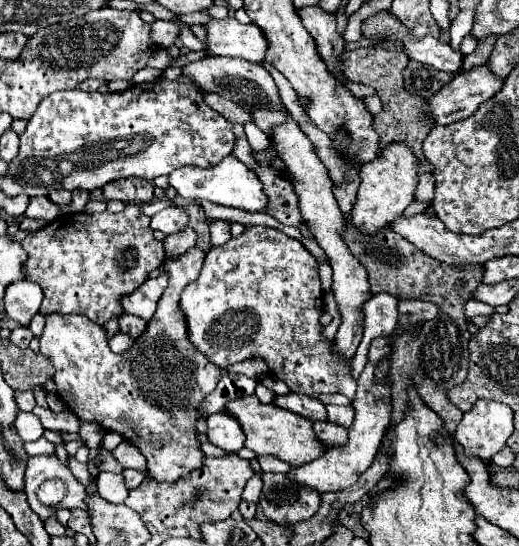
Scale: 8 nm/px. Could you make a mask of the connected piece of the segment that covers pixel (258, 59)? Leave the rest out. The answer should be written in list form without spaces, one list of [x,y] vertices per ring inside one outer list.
[[[234,17],[212,19],[204,25],[208,29],[208,49],[212,55],[244,57],[254,63],[262,63],[266,57],[266,35],[256,29],[254,23],[244,25]]]

